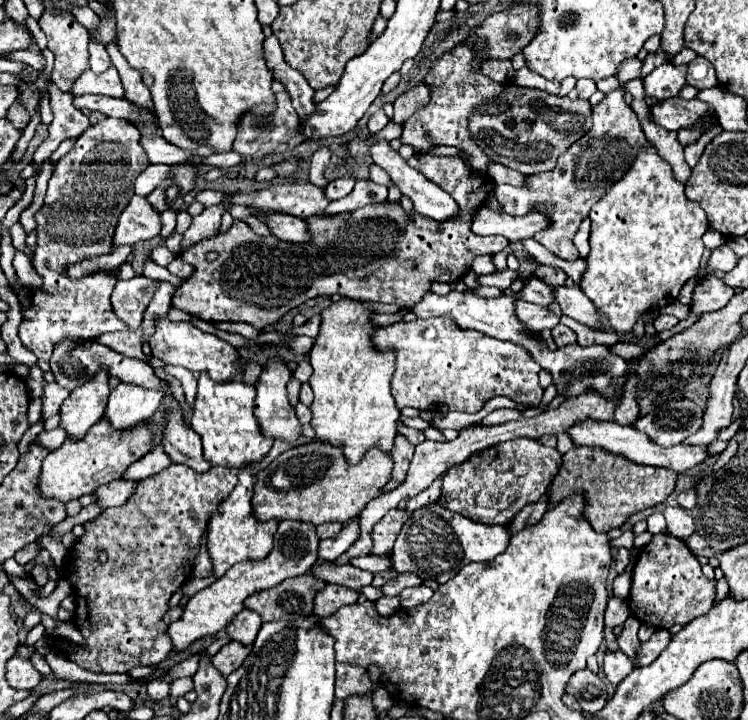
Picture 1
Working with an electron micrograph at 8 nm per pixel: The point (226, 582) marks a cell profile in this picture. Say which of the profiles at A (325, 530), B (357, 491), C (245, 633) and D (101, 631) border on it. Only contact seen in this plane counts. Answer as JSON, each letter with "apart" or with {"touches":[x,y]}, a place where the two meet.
{"A":{"touches":[316,533]},"B":{"touches":[298,521]},"C":{"touches":[233,617]},"D":{"touches":[168,637]}}

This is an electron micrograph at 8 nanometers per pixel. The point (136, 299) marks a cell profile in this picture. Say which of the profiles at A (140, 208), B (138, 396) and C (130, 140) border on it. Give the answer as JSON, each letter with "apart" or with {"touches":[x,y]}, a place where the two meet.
{"A":"apart","B":"apart","C":{"touches":[112,308]}}

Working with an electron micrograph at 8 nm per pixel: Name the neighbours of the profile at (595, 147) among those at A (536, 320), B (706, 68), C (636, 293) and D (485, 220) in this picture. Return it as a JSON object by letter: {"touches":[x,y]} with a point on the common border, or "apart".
{"A":"apart","B":"apart","C":{"touches":[619,179]},"D":{"touches":[528,214]}}

